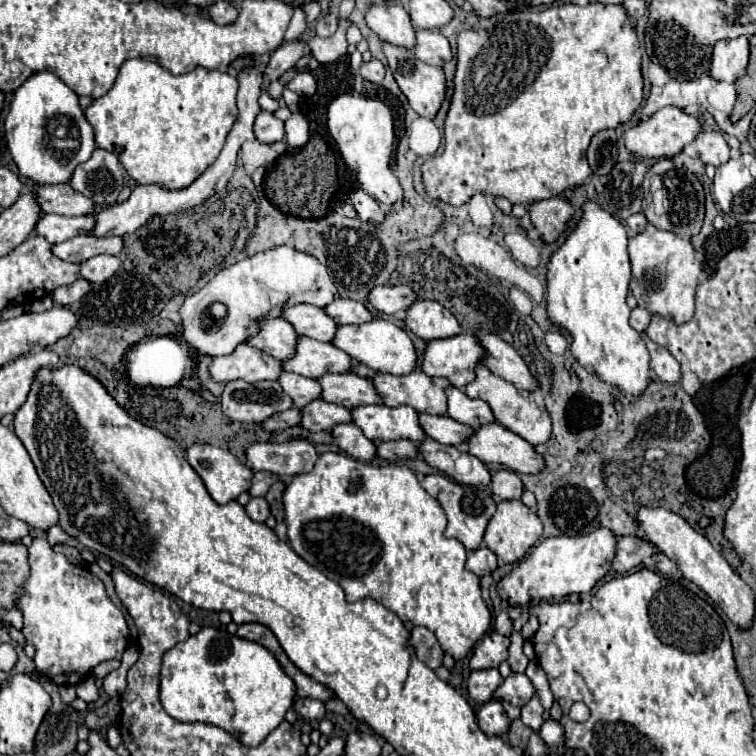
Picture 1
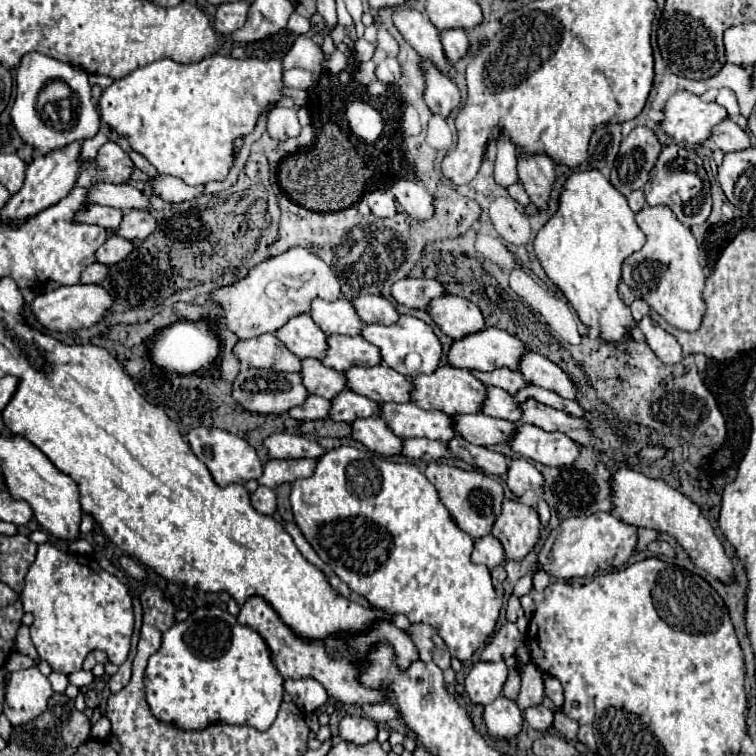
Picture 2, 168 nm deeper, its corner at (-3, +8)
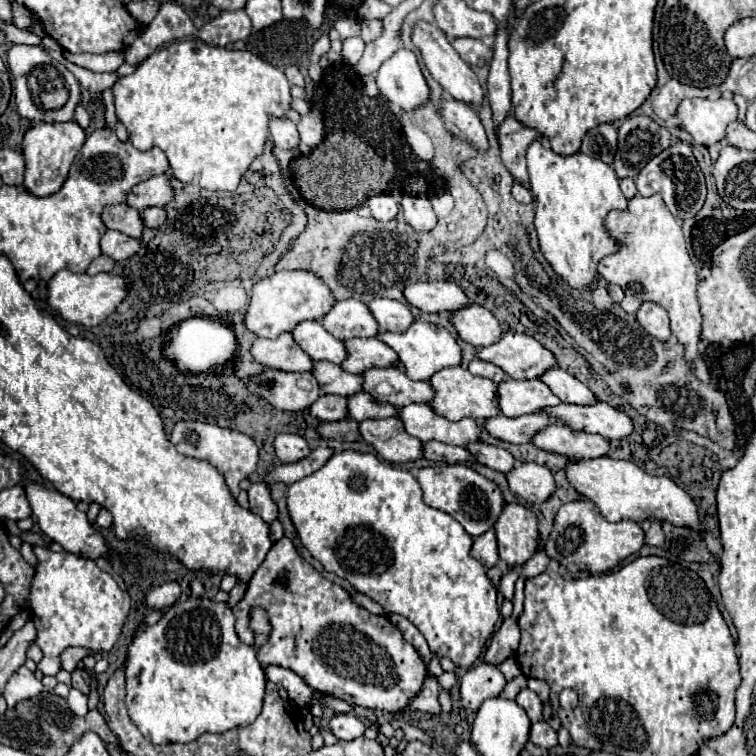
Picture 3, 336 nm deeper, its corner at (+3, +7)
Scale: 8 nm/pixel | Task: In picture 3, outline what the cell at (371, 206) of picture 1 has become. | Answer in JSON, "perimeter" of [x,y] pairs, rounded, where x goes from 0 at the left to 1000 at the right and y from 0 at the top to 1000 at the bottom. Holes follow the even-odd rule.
{"perimeter":[[[500,257],[500,259],[492,259],[487,265],[487,272],[492,278],[492,286],[497,291],[505,291],[505,294],[516,294],[524,288],[526,283],[526,262],[519,259],[519,257]]]}

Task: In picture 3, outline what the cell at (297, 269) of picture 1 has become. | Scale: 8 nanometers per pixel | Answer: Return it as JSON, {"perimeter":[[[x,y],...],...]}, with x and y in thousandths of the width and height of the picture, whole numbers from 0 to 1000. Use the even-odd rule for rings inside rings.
{"perimeter":[[[362,360],[360,365],[344,370],[333,381],[333,402],[325,418],[325,434],[339,444],[365,447],[373,439],[386,439],[402,423],[426,423],[439,407],[442,394],[434,386],[434,378],[413,360]]]}

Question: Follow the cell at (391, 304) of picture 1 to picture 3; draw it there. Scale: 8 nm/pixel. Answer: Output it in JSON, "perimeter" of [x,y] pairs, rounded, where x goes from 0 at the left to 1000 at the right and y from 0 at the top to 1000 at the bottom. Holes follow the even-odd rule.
{"perimeter":[[[550,373],[534,384],[537,397],[558,413],[603,413],[622,405],[601,373]]]}

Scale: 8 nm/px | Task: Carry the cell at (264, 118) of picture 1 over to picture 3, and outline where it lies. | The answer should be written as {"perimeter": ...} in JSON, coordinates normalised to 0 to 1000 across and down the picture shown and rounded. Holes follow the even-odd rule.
{"perimeter":[[[360,159],[357,164],[357,177],[360,177],[360,188],[368,196],[376,198],[389,198],[394,196],[397,180],[392,172],[392,164],[386,159]]]}

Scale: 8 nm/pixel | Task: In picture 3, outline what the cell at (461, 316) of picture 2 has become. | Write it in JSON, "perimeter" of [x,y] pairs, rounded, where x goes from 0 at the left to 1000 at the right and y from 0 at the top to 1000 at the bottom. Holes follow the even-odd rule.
{"perimeter":[[[624,402],[598,415],[598,429],[603,431],[611,450],[622,452],[630,460],[648,458],[661,450],[664,434],[659,421],[640,405]]]}

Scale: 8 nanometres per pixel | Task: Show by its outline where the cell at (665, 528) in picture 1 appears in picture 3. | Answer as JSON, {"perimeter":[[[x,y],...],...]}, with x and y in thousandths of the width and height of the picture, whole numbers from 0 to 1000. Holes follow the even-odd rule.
{"perimeter":[[[804,603],[778,606],[778,608],[754,608],[749,614],[751,638],[778,661],[783,661],[794,680],[807,688],[841,688],[868,685],[873,690],[884,688],[889,693],[910,693],[923,701],[923,680],[915,659],[894,643],[884,630],[860,630],[833,608],[812,608]]]}

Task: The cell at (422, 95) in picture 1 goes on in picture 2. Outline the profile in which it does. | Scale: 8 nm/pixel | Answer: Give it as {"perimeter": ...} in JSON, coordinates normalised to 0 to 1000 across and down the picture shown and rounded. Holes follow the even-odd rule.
{"perimeter":[[[558,78],[556,89],[561,94],[563,118],[561,118],[561,136],[571,149],[593,155],[598,144],[608,136],[608,120],[601,107],[587,99],[569,78]]]}

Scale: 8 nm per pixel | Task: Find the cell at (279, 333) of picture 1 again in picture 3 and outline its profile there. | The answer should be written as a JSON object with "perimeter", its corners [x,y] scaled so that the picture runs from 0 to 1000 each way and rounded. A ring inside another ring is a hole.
{"perimeter":[[[418,423],[394,429],[386,442],[389,442],[389,450],[402,460],[402,466],[407,466],[415,476],[434,476],[442,481],[452,481],[460,471],[455,452],[442,447]]]}

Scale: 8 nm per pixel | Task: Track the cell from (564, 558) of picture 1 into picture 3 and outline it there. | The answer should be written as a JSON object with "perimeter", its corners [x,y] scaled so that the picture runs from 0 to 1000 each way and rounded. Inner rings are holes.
{"perimeter":[[[770,659],[743,667],[743,672],[735,677],[733,698],[720,725],[728,738],[746,746],[754,757],[778,754],[783,759],[796,759],[812,754],[817,743],[844,730],[849,722],[852,722],[852,701],[844,690],[839,688],[804,690],[794,683],[794,675],[788,672],[788,667],[783,667],[783,661]]]}

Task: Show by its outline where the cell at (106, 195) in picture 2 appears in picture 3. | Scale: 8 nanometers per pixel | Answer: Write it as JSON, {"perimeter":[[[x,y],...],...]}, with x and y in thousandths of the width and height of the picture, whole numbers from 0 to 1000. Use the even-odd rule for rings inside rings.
{"perimeter":[[[212,230],[212,233],[204,233],[201,238],[193,238],[190,243],[183,243],[180,249],[175,249],[167,267],[175,270],[177,275],[190,278],[198,272],[220,272],[228,262],[230,262],[230,246],[225,243],[225,233]]]}

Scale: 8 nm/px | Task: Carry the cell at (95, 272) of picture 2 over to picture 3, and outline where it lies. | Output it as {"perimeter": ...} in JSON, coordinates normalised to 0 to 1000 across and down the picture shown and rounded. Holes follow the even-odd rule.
{"perimeter":[[[132,336],[122,349],[119,349],[119,354],[114,357],[116,362],[132,362],[132,360],[148,360],[148,352],[151,352],[151,344],[146,341],[146,339],[140,339],[140,336]]]}

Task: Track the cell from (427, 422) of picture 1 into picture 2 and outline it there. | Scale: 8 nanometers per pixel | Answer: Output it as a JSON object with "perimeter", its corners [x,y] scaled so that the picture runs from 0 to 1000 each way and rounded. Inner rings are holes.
{"perimeter":[[[622,546],[622,549],[603,549],[598,552],[601,557],[601,570],[616,581],[624,589],[656,589],[656,586],[669,586],[675,583],[680,573],[680,560],[667,557],[667,554],[653,554],[646,549]]]}

